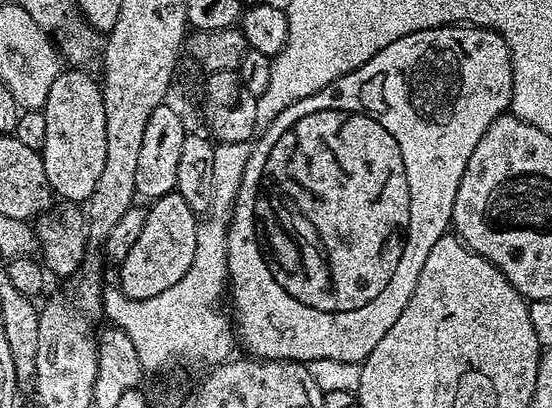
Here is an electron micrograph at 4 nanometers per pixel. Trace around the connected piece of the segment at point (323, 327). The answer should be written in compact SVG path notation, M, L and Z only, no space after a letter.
M448 24L442 28L419 30L415 34L407 34L407 38L399 38L399 42L391 42L391 46L383 46L383 50L379 50L379 54L375 54L375 58L364 61L353 72L343 74L343 78L323 86L323 90L319 90L302 100L293 101L293 104L283 109L271 123L264 125L263 131L256 137L255 143L251 147L251 158L247 158L247 170L243 170L239 194L235 198L231 219L227 224L229 229L229 237L227 238L227 270L229 271L227 292L231 300L233 296L231 316L235 321L235 336L240 347L242 344L249 351L246 353L258 360L295 360L298 362L338 360L348 364L361 364L365 361L371 354L371 350L375 350L375 346L379 346L379 338L383 338L383 334L387 334L387 330L391 330L391 326L395 326L395 318L399 318L399 314L403 314L403 306L407 306L407 298L411 298L411 290L415 290L415 282L419 282L419 270L423 270L423 262L427 262L427 254L431 254L431 246L435 246L435 242L439 242L439 238L450 231L455 194L459 190L463 170L467 170L467 158L471 158L471 153L475 151L475 146L479 146L479 140L483 138L483 134L487 134L491 122L495 122L495 118L504 116L510 111L512 102L513 63L507 42L498 32L492 32L490 28Z

